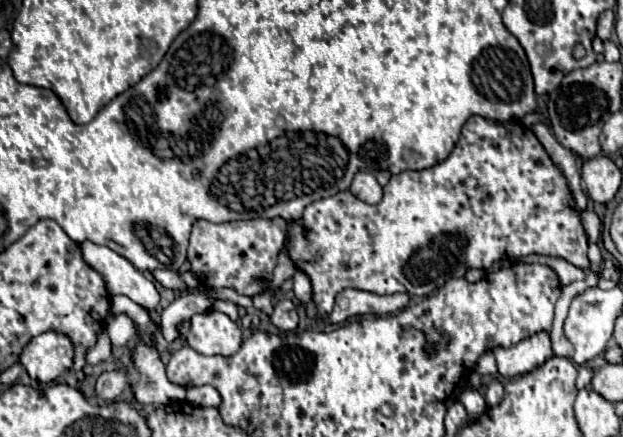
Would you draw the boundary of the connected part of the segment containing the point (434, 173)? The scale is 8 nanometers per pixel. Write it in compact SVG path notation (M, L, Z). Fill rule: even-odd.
M471 116L445 162L421 172L407 170L391 176L379 204L369 206L345 190L309 204L303 220L297 222L297 228L295 222L289 222L289 256L295 266L311 278L313 300L321 314L331 310L331 302L335 302L335 296L345 288L367 290L381 296L397 292L427 296L433 286L441 288L453 274L457 278L463 276L467 268L489 270L501 256L521 258L527 254L543 254L565 258L573 266L589 270L589 240L581 226L567 180L533 132L523 128L517 120L495 124L481 116Z

